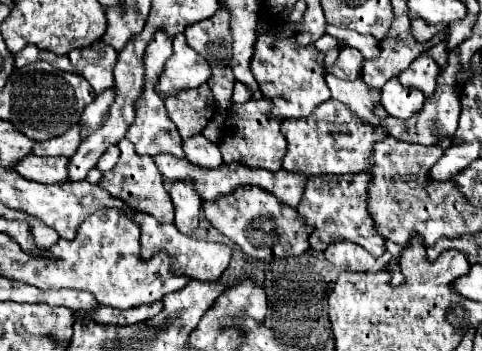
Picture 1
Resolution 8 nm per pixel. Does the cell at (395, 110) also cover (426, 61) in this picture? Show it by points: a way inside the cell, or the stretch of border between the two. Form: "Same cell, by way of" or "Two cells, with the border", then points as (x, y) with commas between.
Two cells, with the border (397, 77), (399, 79), (399, 82), (401, 82), (403, 86), (417, 88), (417, 90), (421, 90), (421, 92), (424, 92), (426, 95)

